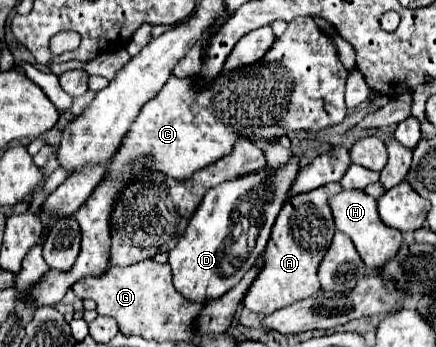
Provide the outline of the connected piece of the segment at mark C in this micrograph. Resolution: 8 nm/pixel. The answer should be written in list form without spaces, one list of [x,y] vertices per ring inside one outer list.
[[[310,17],[292,19],[284,35],[280,35],[274,41],[274,45],[270,47],[270,53],[266,53],[266,57],[258,61],[258,65],[248,65],[246,69],[236,69],[230,73],[224,71],[214,83],[206,87],[198,87],[196,79],[192,77],[186,77],[186,79],[170,77],[170,81],[162,87],[158,97],[148,101],[148,105],[144,105],[138,119],[130,127],[128,137],[122,141],[118,153],[114,155],[110,163],[110,173],[106,175],[106,181],[102,181],[102,185],[92,193],[90,201],[86,201],[86,205],[82,205],[82,209],[76,211],[74,217],[82,225],[82,249],[80,249],[78,261],[74,263],[70,271],[48,271],[42,277],[42,283],[38,283],[30,291],[30,299],[34,301],[34,305],[36,307],[56,305],[78,279],[90,277],[90,275],[96,277],[108,269],[110,261],[106,261],[106,257],[110,255],[110,227],[108,227],[110,205],[116,201],[116,195],[122,191],[122,185],[126,185],[126,181],[134,181],[144,173],[144,167],[132,165],[136,157],[152,155],[154,161],[148,163],[146,167],[162,171],[172,179],[188,179],[194,171],[230,153],[230,147],[234,147],[234,141],[238,137],[252,137],[252,141],[268,141],[268,139],[278,139],[286,135],[288,131],[298,131],[298,129],[318,131],[318,129],[336,125],[346,115],[346,103],[344,103],[346,79],[348,79],[348,71],[340,63],[336,47],[318,29],[316,21]]]

